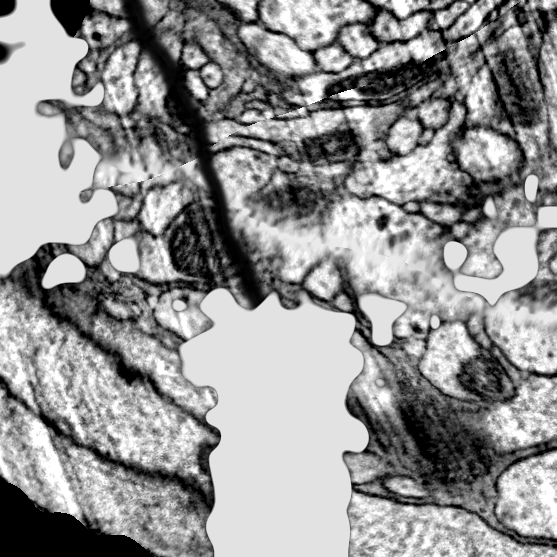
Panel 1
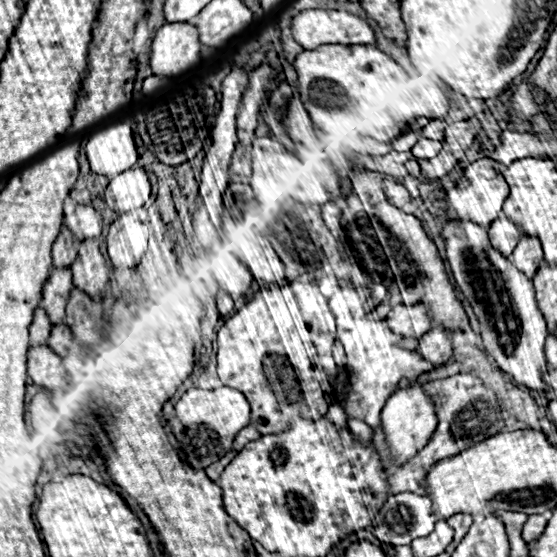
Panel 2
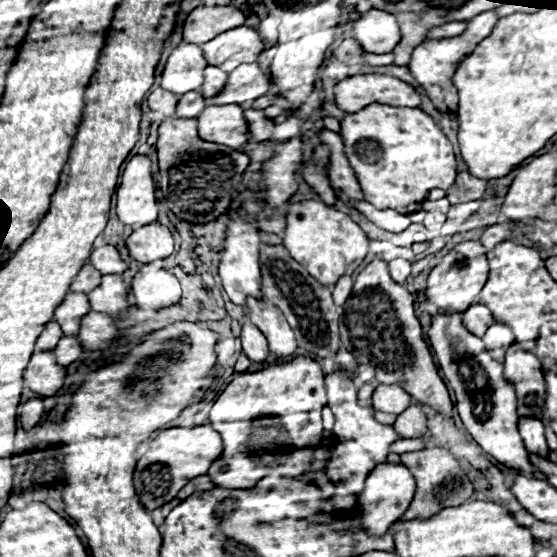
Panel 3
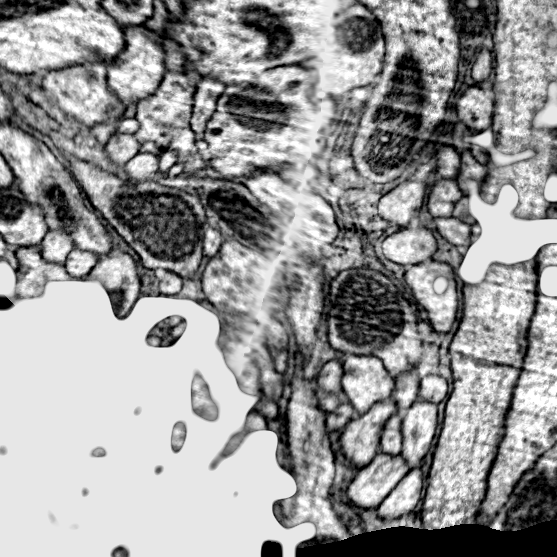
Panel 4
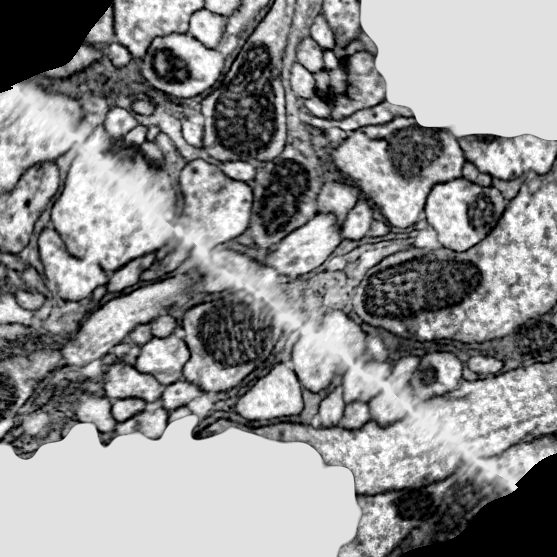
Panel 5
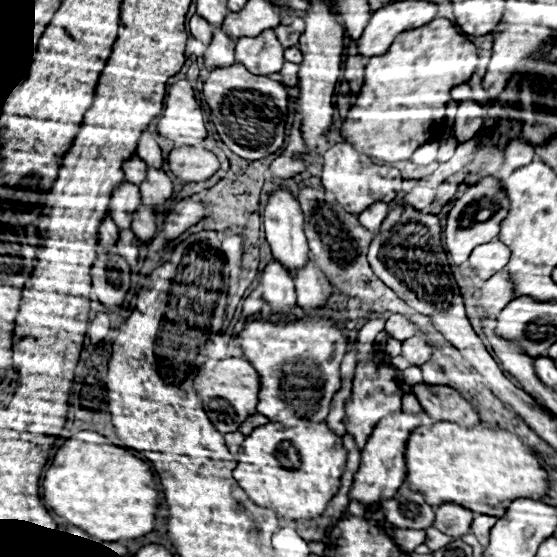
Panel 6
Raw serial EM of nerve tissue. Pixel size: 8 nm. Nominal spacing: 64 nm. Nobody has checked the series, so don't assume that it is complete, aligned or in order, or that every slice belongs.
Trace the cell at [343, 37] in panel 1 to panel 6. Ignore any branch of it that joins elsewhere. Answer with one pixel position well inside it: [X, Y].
[497, 291]

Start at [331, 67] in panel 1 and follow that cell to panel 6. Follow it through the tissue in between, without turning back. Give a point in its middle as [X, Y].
[489, 259]

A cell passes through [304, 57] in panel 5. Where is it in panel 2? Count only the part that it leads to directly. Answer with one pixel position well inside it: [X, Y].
[436, 347]

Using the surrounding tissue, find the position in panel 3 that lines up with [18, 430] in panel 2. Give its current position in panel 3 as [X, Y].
[6, 438]

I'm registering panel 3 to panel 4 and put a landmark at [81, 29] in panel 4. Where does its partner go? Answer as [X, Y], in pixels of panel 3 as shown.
[422, 539]

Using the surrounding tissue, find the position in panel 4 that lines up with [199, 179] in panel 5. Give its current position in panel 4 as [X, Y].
[217, 284]

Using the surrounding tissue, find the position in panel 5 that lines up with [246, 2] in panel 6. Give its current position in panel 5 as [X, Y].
[127, 402]

